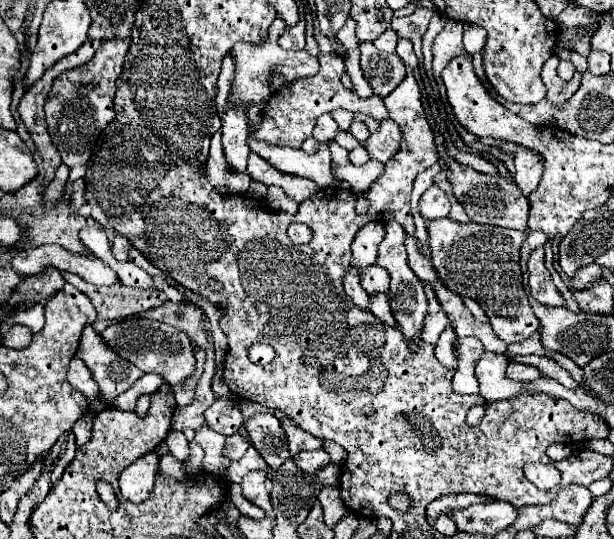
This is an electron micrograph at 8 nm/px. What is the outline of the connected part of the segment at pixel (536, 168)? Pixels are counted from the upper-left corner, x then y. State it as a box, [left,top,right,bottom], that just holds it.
[482,138,542,194]

